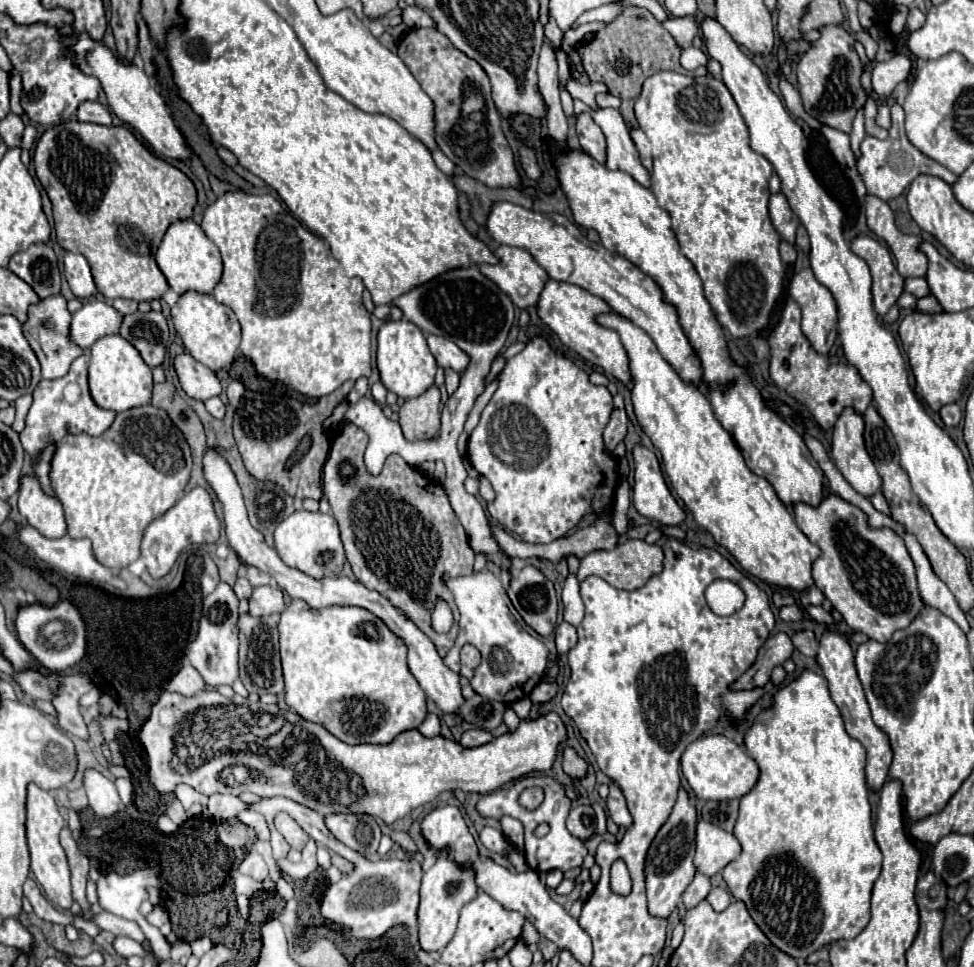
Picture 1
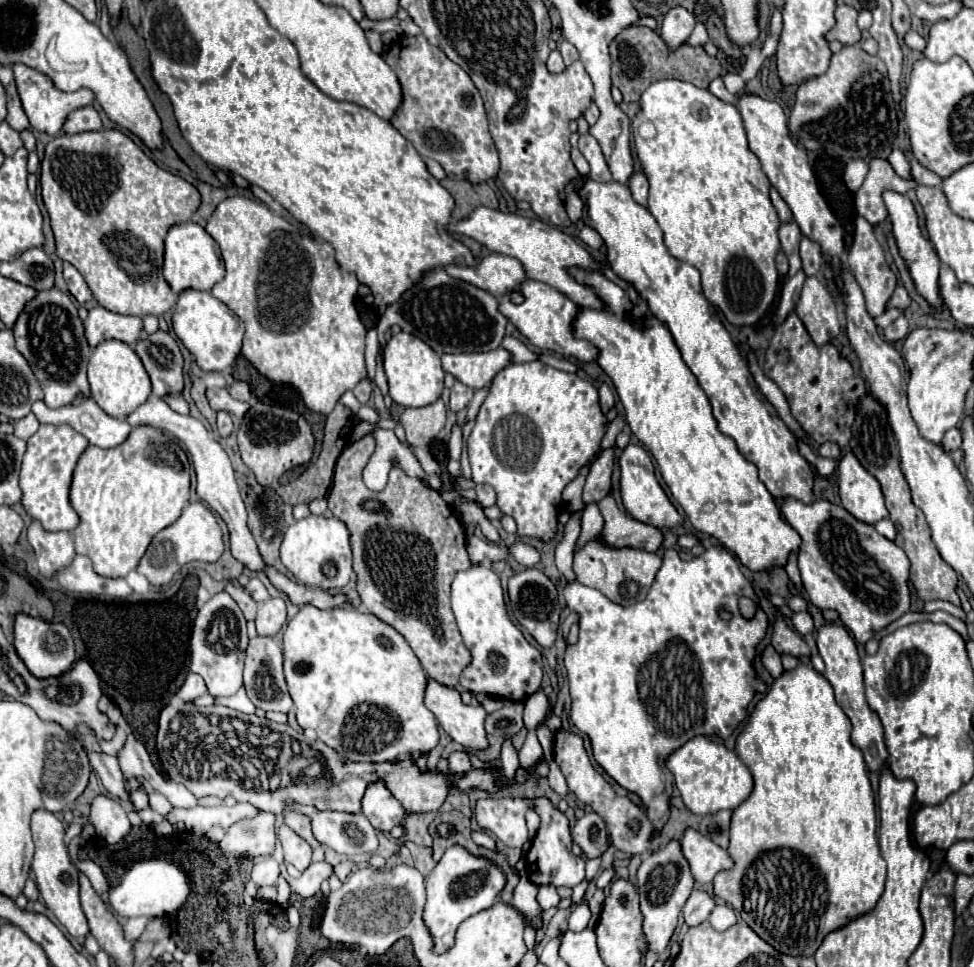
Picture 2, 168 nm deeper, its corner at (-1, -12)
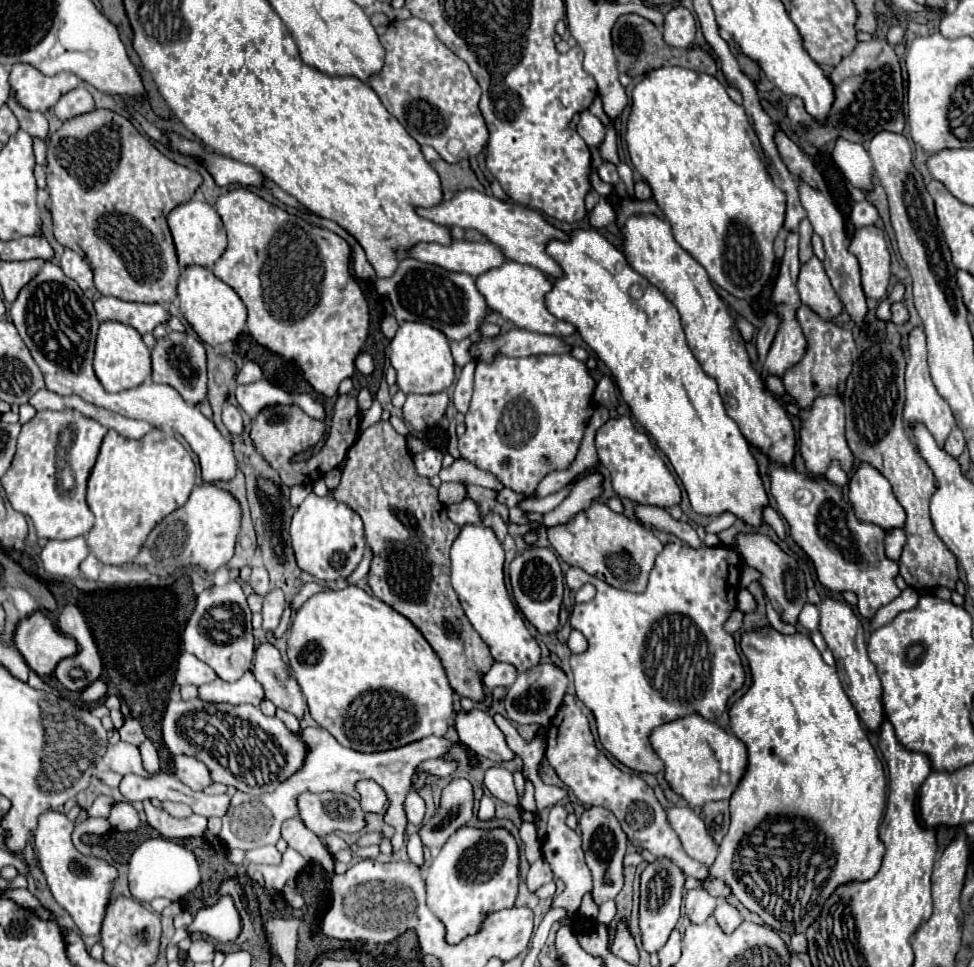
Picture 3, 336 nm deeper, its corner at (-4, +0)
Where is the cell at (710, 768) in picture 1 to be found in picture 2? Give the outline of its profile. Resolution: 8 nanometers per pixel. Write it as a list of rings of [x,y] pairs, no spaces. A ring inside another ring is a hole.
[[[703,735],[693,737],[691,741],[675,749],[675,753],[667,757],[665,765],[673,773],[681,799],[693,815],[711,815],[721,809],[733,811],[747,799],[747,793],[751,793],[753,789],[753,777],[743,761],[739,761],[739,757],[723,743],[713,743]]]

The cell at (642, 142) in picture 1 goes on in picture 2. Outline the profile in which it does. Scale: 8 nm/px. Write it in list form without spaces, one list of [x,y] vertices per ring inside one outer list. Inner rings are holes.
[[[641,171],[635,173],[635,175],[629,179],[627,187],[631,189],[633,199],[635,199],[639,205],[647,207],[647,191],[649,191],[649,183],[647,183],[647,177],[645,177]]]

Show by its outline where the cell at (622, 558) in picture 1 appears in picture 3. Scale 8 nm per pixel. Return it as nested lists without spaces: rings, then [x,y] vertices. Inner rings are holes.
[[[596,501],[590,509],[578,513],[570,523],[548,529],[548,539],[568,565],[580,567],[608,585],[632,593],[646,591],[654,559],[664,549],[662,541],[648,527],[610,511],[602,501]]]

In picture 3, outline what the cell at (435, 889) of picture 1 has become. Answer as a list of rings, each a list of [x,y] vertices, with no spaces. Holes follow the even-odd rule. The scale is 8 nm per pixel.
[[[460,827],[440,849],[440,853],[432,859],[432,865],[426,875],[426,889],[428,897],[426,903],[430,911],[444,923],[446,927],[446,941],[456,945],[466,935],[476,933],[484,913],[494,913],[498,909],[514,905],[518,893],[518,845],[514,855],[514,837],[506,829],[474,829],[474,827]]]

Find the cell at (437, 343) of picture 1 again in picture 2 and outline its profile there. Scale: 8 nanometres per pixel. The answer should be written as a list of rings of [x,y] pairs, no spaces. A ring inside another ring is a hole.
[[[503,347],[487,353],[459,353],[443,355],[443,369],[453,373],[461,383],[471,389],[481,389],[491,383],[491,379],[511,363],[511,353]]]

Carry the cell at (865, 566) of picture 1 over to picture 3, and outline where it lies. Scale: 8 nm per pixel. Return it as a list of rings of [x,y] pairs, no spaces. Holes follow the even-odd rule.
[[[772,467],[770,495],[778,513],[788,521],[790,537],[802,547],[814,565],[818,581],[834,593],[852,591],[858,597],[858,613],[872,619],[876,611],[900,595],[896,575],[900,563],[884,551],[884,529],[858,521],[842,491],[824,477],[798,473],[794,467]]]

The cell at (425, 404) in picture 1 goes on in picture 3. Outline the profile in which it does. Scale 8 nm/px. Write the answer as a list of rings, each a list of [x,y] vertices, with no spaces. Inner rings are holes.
[[[446,391],[432,395],[408,395],[402,413],[404,413],[404,421],[414,431],[424,431],[440,423],[440,419],[446,413],[446,407],[448,407]]]

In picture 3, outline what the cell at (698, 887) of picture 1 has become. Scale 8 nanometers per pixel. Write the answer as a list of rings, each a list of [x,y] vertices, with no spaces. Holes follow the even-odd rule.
[[[690,889],[684,895],[684,911],[692,923],[706,921],[716,909],[718,899],[712,897],[706,889]]]

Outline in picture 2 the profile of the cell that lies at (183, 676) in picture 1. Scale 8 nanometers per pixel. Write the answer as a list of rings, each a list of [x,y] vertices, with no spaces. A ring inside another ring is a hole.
[[[187,673],[187,679],[185,679],[183,687],[177,691],[177,695],[183,701],[193,701],[195,697],[205,695],[205,693],[207,693],[207,685],[205,685],[203,677],[199,677],[197,673]]]

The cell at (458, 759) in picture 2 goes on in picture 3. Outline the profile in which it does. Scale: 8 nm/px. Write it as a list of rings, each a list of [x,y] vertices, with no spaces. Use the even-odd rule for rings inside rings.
[[[430,759],[430,761],[424,761],[422,765],[418,765],[420,771],[428,771],[432,775],[438,775],[438,777],[448,777],[454,769],[458,767],[458,761],[456,759]]]

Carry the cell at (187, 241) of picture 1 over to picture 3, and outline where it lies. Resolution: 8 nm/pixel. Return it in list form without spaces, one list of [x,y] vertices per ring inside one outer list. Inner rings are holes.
[[[190,199],[188,203],[178,205],[168,215],[168,227],[170,227],[172,237],[174,237],[174,245],[176,245],[176,253],[178,253],[178,263],[182,267],[200,265],[204,269],[212,269],[214,263],[218,261],[218,257],[226,249],[226,231],[222,227],[222,221],[220,221],[218,213],[208,203],[200,203],[200,201]]]

